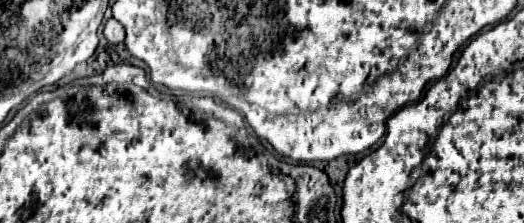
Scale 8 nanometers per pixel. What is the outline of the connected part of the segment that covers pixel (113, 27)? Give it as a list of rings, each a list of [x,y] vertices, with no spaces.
[[[110,18],[104,26],[104,36],[110,44],[120,44],[124,40],[124,26],[118,20]]]

